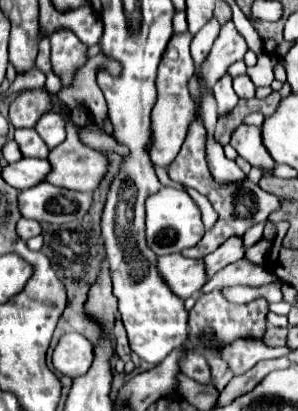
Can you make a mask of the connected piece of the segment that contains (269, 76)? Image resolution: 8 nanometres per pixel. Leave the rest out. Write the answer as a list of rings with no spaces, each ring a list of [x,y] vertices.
[[[259,54],[257,64],[253,68],[247,68],[247,76],[255,86],[269,86],[273,80],[273,66],[275,66],[275,56],[271,54]]]

